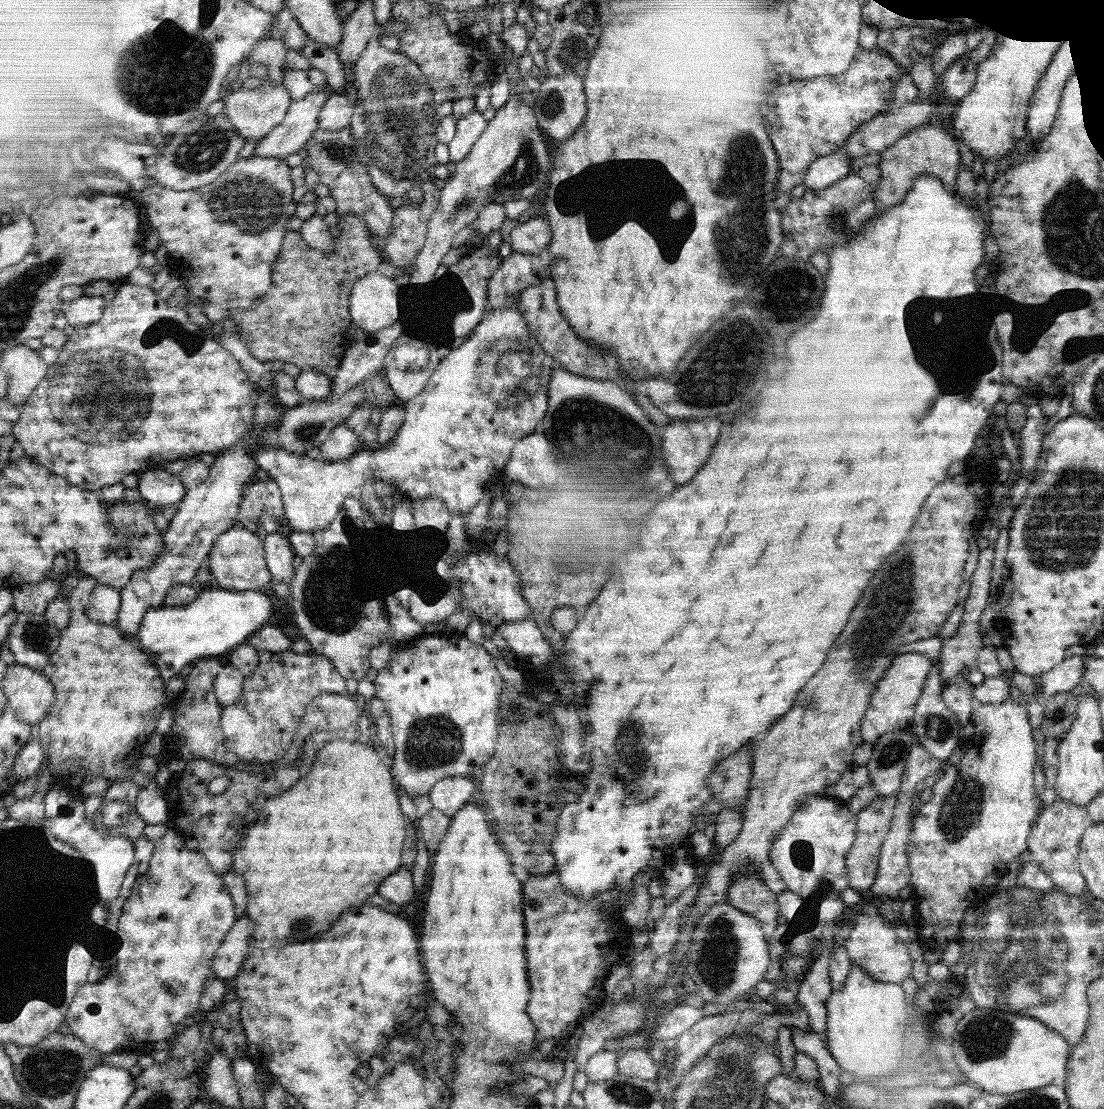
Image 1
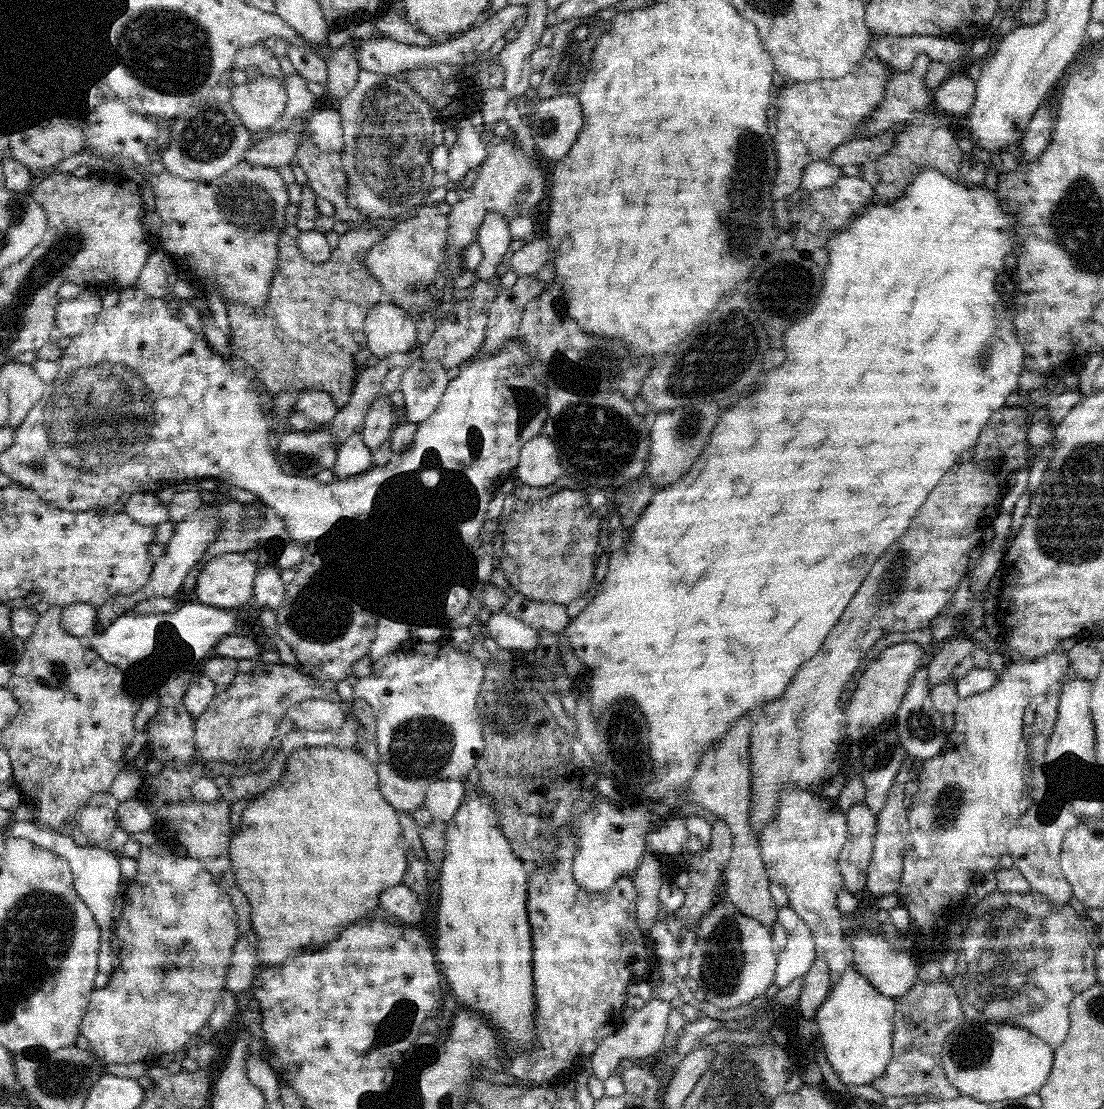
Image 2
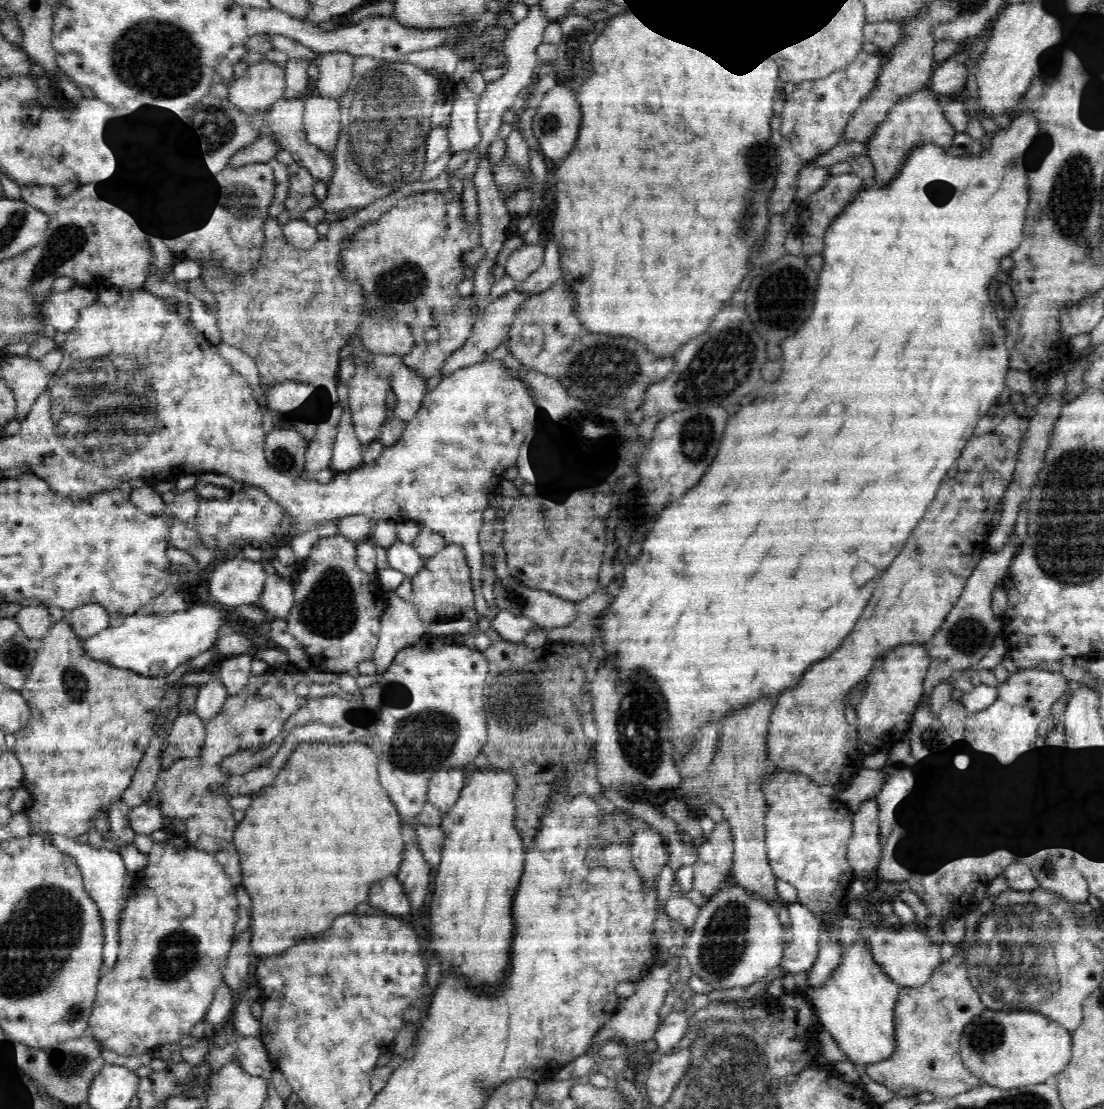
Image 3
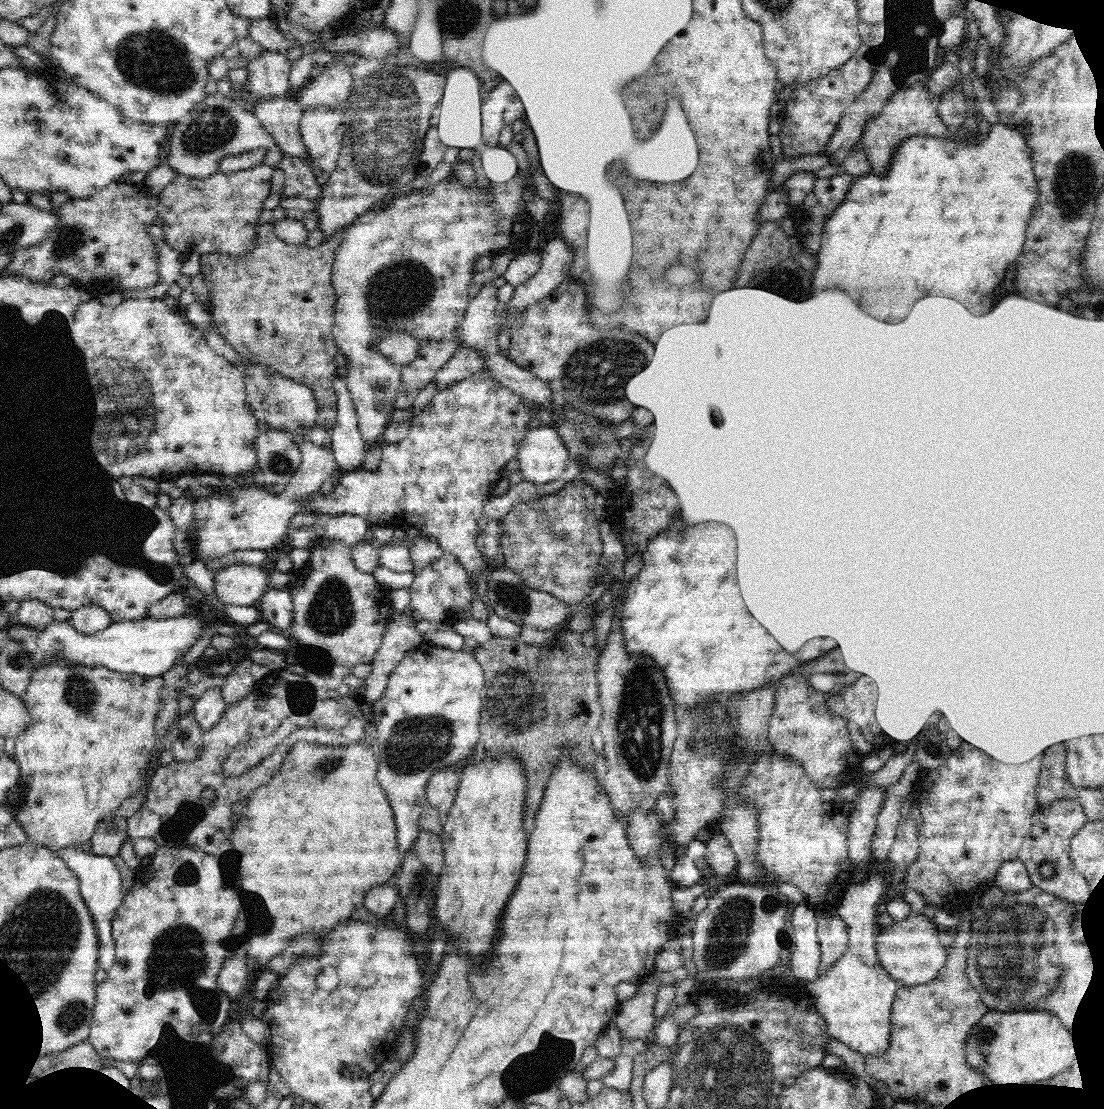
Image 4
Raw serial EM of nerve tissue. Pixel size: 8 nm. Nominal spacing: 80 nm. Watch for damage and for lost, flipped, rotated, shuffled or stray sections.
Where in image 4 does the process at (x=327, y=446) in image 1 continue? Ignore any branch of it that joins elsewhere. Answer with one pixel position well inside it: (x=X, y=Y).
(x=349, y=447)

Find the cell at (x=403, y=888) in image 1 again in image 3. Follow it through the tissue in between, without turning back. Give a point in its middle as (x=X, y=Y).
(x=389, y=895)

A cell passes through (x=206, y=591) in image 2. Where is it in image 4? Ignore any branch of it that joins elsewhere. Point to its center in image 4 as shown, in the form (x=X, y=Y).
(x=242, y=585)

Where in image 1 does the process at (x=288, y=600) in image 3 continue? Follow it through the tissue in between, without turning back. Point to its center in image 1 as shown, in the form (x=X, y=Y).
(x=279, y=554)

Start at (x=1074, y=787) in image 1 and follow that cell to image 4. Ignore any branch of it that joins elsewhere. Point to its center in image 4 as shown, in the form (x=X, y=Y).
(x=1092, y=744)

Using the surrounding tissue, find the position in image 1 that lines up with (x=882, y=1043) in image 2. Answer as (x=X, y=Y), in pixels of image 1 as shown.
(x=891, y=1031)

